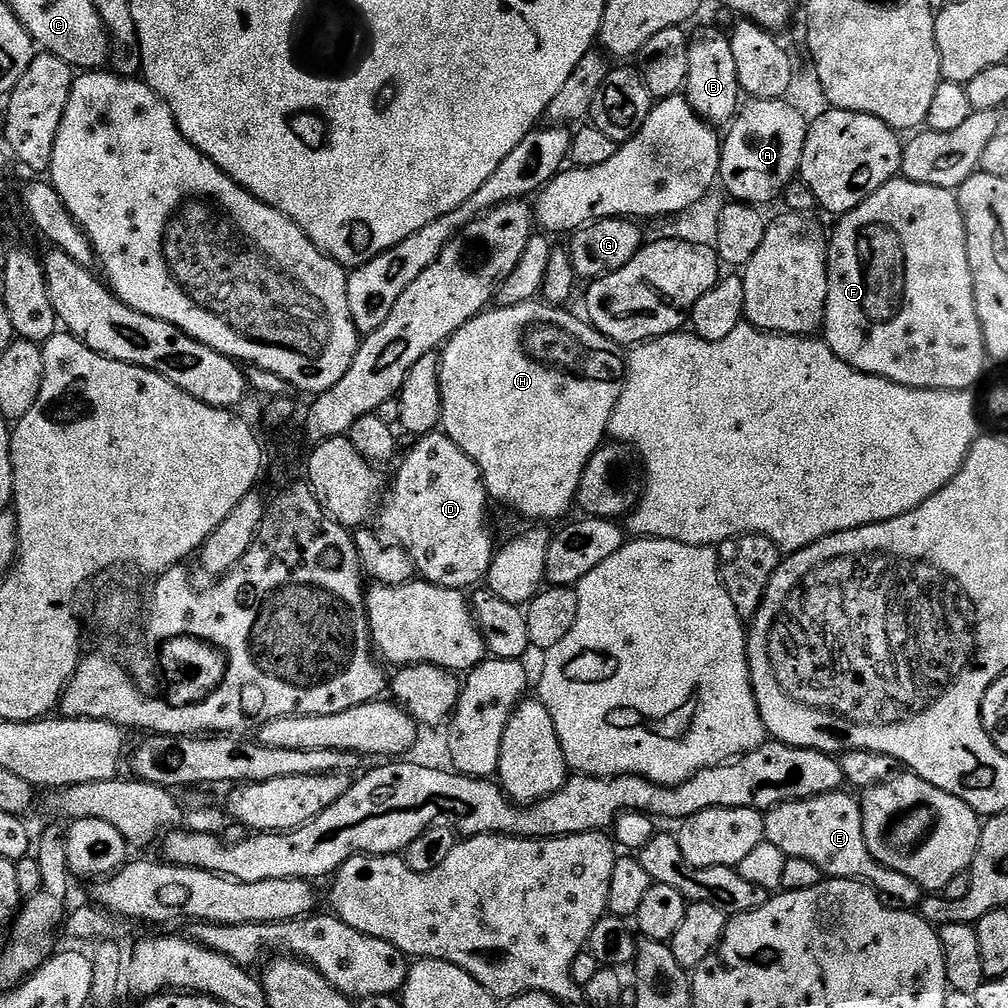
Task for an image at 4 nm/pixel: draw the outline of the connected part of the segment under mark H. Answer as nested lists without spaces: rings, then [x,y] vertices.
[[[533,302],[518,306],[489,307],[475,316],[462,330],[458,330],[444,345],[439,353],[440,358],[440,393],[442,394],[442,414],[440,422],[445,436],[453,440],[470,459],[480,467],[484,485],[489,497],[508,508],[516,508],[516,512],[528,522],[548,522],[544,520],[563,521],[571,508],[576,504],[576,495],[582,482],[582,474],[590,462],[590,458],[605,443],[608,436],[608,423],[614,414],[614,406],[618,406],[618,398],[622,398],[624,377],[626,375],[626,356],[621,345],[606,338],[597,328],[593,328],[587,319],[579,320],[576,316],[564,312],[563,307],[547,302]]]

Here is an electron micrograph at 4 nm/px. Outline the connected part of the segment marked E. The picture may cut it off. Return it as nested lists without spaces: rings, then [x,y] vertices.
[[[841,790],[815,796],[809,800],[795,800],[771,809],[764,818],[764,838],[778,846],[786,857],[806,858],[814,862],[825,877],[838,880],[862,880],[876,891],[891,907],[912,910],[922,899],[918,882],[882,866],[870,854],[862,830],[860,801]]]

